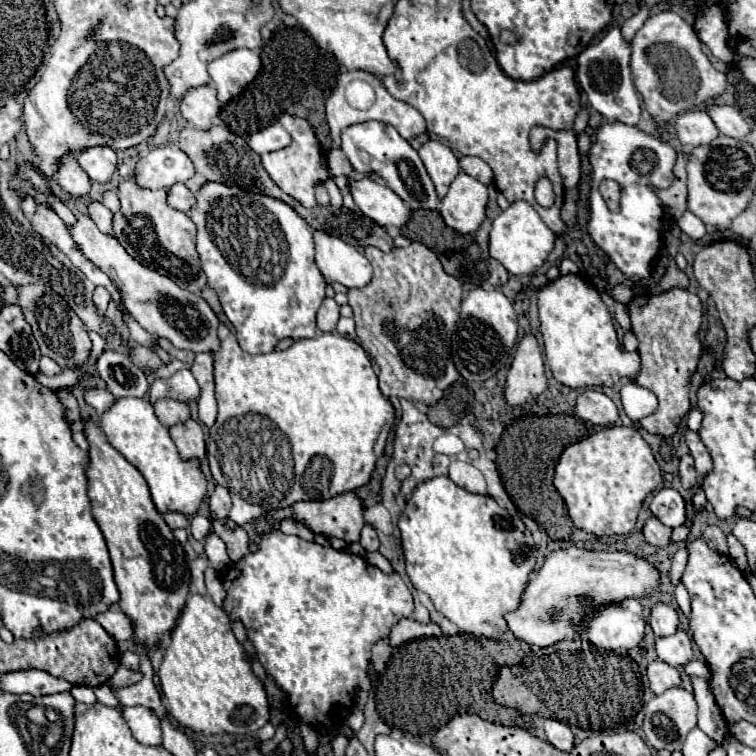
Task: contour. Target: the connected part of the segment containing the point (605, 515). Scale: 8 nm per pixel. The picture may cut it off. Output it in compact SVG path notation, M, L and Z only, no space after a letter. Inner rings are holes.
M612 426L600 432L590 434L582 442L570 444L556 464L554 486L564 498L568 506L568 514L576 528L582 528L596 536L612 536L612 534L628 534L632 532L638 512L642 508L642 500L662 484L662 472L658 462L652 456L650 446L634 426Z

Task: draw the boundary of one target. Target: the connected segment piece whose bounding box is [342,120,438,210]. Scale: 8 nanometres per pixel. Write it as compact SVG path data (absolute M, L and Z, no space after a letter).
M368 120L362 124L348 126L342 132L342 150L348 156L352 168L362 174L376 174L386 184L412 208L426 208L426 210L436 210L438 206L438 196L434 190L434 184L418 156L418 152L404 140L394 126L388 126L378 120Z

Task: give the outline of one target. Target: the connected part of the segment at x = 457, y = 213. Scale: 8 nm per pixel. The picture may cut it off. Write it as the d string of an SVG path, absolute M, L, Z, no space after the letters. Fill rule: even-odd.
M460 172L440 204L440 214L446 226L458 234L472 234L486 218L486 204L488 188L466 172Z

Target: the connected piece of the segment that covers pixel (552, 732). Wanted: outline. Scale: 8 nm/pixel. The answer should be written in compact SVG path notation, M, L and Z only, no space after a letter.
M546 718L544 720L544 730L546 730L546 736L548 736L548 740L554 748L564 750L564 752L570 752L574 748L572 730L564 722L558 722L554 718Z

